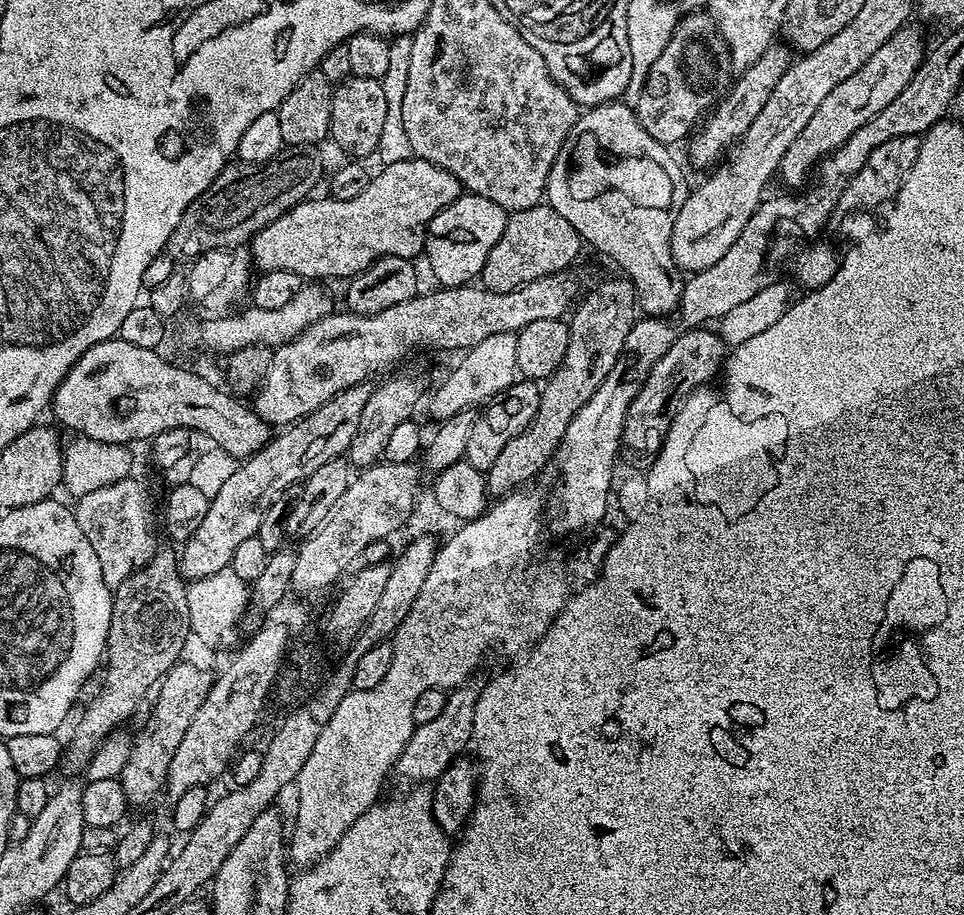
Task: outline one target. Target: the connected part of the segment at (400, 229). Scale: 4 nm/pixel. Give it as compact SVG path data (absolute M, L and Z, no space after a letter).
M415 158L386 164L379 170L354 198L309 198L258 230L250 241L257 269L290 270L305 281L325 282L331 276L357 276L383 256L412 260L421 255L430 222L460 197L462 185L454 174L434 166L434 162Z

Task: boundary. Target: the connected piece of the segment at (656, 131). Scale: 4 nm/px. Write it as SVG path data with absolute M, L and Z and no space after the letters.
M693 10L676 23L670 42L666 42L666 50L662 50L658 62L650 66L650 74L634 106L636 121L659 144L675 146L679 140L687 141L705 113L728 91L733 80L728 43L720 37L715 20L707 11Z

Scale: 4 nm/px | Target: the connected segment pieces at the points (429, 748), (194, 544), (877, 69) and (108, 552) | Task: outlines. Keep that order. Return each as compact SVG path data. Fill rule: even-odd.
M480 674L469 676L463 684L447 693L446 706L442 706L442 711L431 722L415 725L409 731L406 746L394 765L395 775L412 780L408 782L435 782L454 761L465 755L464 747L473 743L474 706L478 706L485 683L485 677Z
M367 383L342 390L309 416L303 416L295 424L277 431L265 448L237 463L234 474L230 474L222 490L209 499L206 518L202 518L198 530L183 541L181 548L184 549L179 549L180 575L185 581L210 578L210 574L229 567L238 546L248 538L256 537L266 510L270 510L272 503L285 495L287 488L303 485L310 474L318 470L318 466L347 453L354 430L358 430L358 414L362 414L362 406L366 406L369 391Z
M905 26L892 34L877 52L866 60L866 65L826 94L826 98L822 100L802 132L787 147L780 163L779 177L794 187L791 189L803 187L810 164L819 163L824 155L840 148L859 126L864 126L884 110L909 84L925 55L926 44L924 48L918 29Z
M136 479L102 486L102 490L79 497L74 504L78 527L90 538L90 546L94 546L94 554L98 554L98 566L102 566L102 578L113 590L142 565L148 564L158 551L156 528L152 525L152 496L147 486Z

